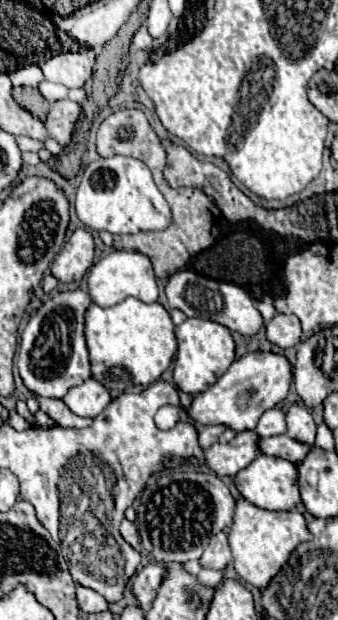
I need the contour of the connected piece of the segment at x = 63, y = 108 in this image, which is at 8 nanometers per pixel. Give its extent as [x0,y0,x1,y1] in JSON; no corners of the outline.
[46,99,82,147]

